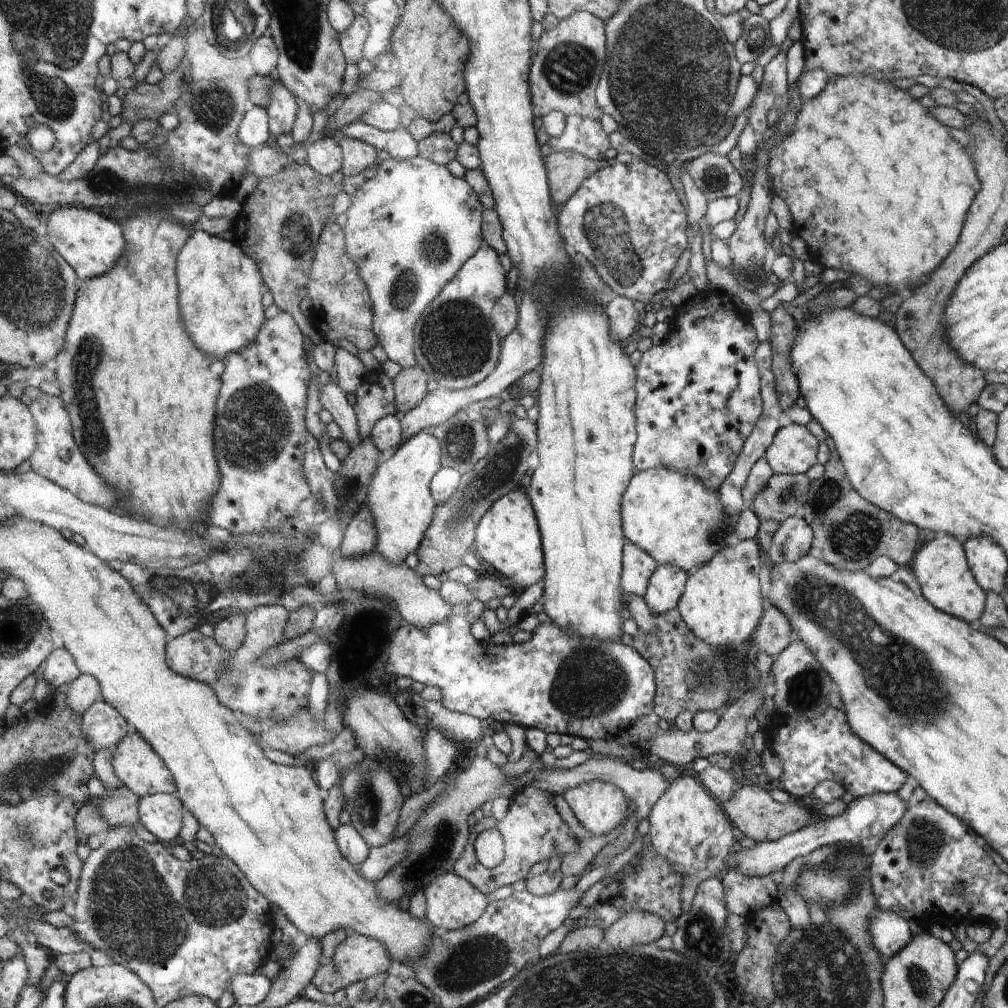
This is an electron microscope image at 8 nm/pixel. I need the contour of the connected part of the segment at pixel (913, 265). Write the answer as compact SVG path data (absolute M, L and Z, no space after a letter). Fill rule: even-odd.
M862 71L851 75L830 74L827 86L822 92L813 99L802 101L791 133L771 148L769 168L772 194L780 196L786 202L793 220L790 232L792 236L800 236L806 242L812 260L819 265L822 263L824 268L843 269L853 274L856 272L862 278L866 278L872 286L884 286L888 282L888 285L894 288L906 288L910 282L918 280L918 276L931 273L952 252L960 238L960 230L966 221L972 200L982 185L976 178L970 152L950 135L949 127L935 116L930 116L930 112L918 100L914 100L908 91L896 87L891 82L887 78L881 79L872 73Z

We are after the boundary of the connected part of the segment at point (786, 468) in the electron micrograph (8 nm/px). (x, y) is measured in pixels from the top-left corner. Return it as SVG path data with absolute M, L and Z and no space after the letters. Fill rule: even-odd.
M792 423L774 436L764 456L773 474L805 474L816 464L816 450L818 440L808 428Z

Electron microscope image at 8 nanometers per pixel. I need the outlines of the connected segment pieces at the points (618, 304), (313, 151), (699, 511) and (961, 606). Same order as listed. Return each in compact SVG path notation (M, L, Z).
M613 295L605 306L605 314L612 324L612 339L618 343L625 343L638 328L638 311L633 307L629 298Z
M325 136L305 146L307 164L320 175L331 176L341 171L343 154L334 136Z
M652 468L641 471L631 480L623 496L623 526L630 543L640 545L655 558L656 563L671 563L678 569L691 574L698 567L707 564L726 546L726 538L735 530L737 518L725 515L720 493L709 489L698 477L688 471L672 468Z
M947 535L920 543L909 570L916 576L922 595L932 606L959 620L967 621L970 625L977 625L986 607L986 593L971 572L963 544L955 537Z

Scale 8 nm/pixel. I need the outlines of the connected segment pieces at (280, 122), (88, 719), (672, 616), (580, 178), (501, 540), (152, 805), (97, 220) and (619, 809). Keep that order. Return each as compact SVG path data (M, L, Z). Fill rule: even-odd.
M284 86L275 88L272 96L272 104L267 106L269 114L271 141L277 137L292 132L294 123L297 119L298 100Z
M106 700L98 701L83 715L83 731L96 752L114 749L133 732L131 722Z
M675 607L673 610L656 614L655 632L645 632L641 629L632 638L634 649L640 656L650 662L655 670L655 707L652 710L672 724L676 716L684 710L693 714L699 711L716 712L718 717L725 714L724 706L728 702L728 694L732 690L730 672L722 654L716 648L699 640L687 628L682 614Z
M576 151L550 153L544 157L547 161L547 179L550 181L551 199L557 205L564 206L579 190L583 182L595 174L607 163L605 160L590 160Z
M518 488L492 504L484 514L483 520L476 526L473 544L480 557L512 582L524 586L524 589L538 583L542 576L545 576L543 538L537 514L529 496L520 492Z
M156 793L141 797L141 823L160 841L173 844L180 840L186 808L179 794Z
M81 207L57 208L49 218L47 238L55 249L68 260L77 271L80 282L84 279L94 279L119 265L127 248L127 238L123 226L106 218L94 209Z
M588 782L562 795L575 817L590 836L610 834L626 814L622 790L610 782Z

